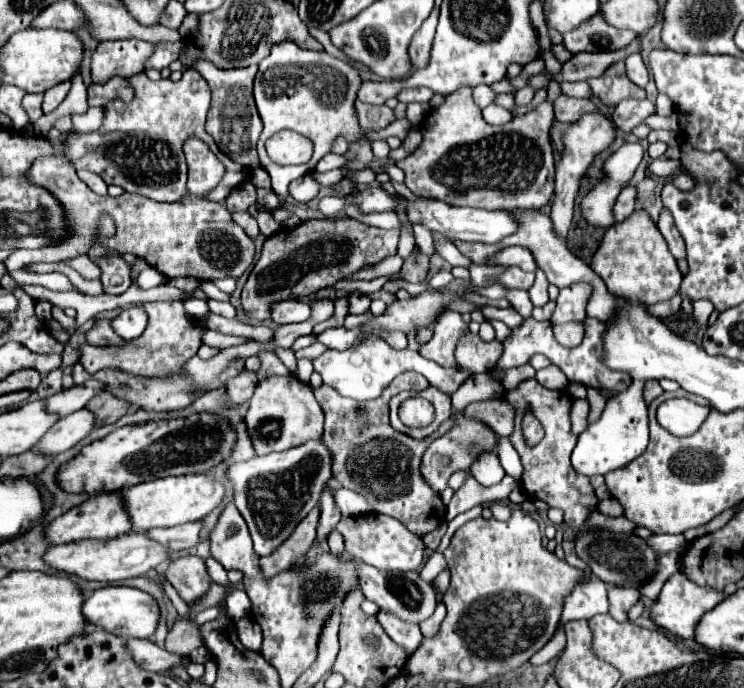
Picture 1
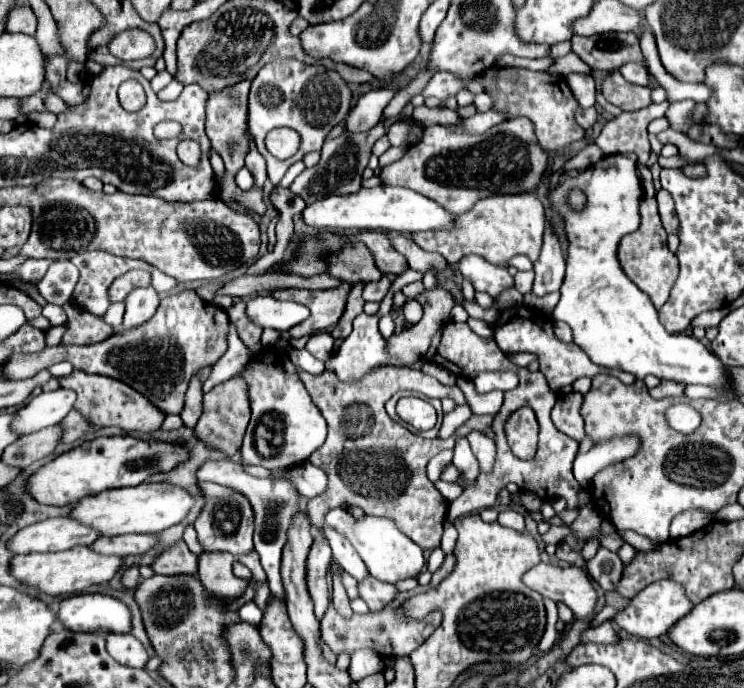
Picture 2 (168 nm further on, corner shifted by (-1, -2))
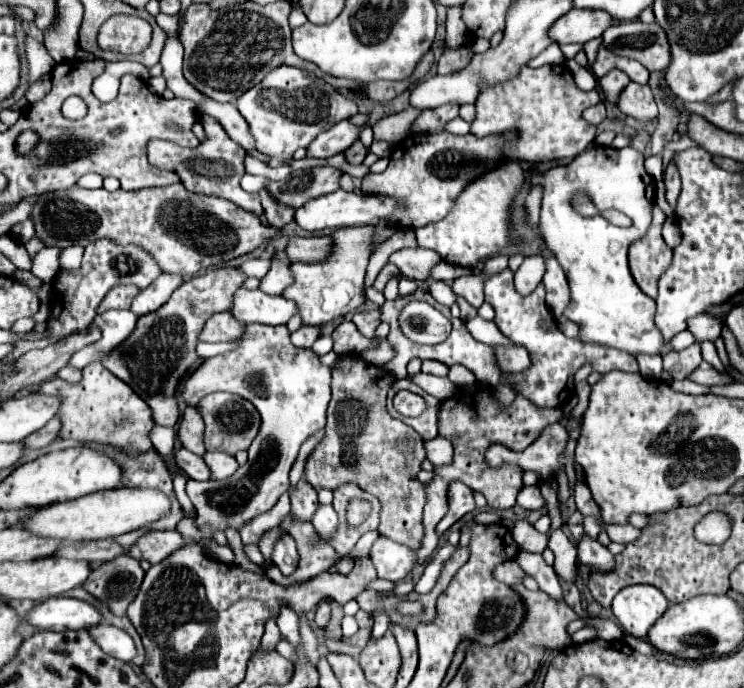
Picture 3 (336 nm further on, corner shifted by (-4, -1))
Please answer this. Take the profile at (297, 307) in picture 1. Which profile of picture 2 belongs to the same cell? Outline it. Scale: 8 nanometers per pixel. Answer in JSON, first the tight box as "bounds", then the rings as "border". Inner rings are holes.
{"bounds":[247,296,309,332],"border":[[[255,296],[247,302],[247,316],[261,328],[287,332],[291,326],[303,322],[309,316],[309,310],[297,302],[281,302],[271,296]]]}

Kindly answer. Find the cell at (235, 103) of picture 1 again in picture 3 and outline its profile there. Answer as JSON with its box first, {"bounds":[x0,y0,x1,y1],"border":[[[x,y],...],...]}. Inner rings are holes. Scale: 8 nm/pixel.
{"bounds":[148,115,262,215],"border":[[[204,115],[202,117],[202,125],[204,125],[204,131],[208,135],[208,141],[200,143],[196,149],[184,149],[184,147],[172,145],[172,143],[166,145],[160,139],[152,139],[148,143],[148,161],[154,167],[160,167],[160,169],[178,173],[180,179],[182,179],[182,185],[188,191],[192,191],[192,193],[224,197],[224,199],[236,203],[238,207],[242,207],[246,211],[252,211],[254,215],[262,215],[260,197],[258,195],[252,195],[252,193],[246,193],[240,187],[240,179],[244,175],[244,157],[246,157],[246,151],[242,147],[238,147],[238,143],[234,143],[226,135],[224,127],[214,117]]]}

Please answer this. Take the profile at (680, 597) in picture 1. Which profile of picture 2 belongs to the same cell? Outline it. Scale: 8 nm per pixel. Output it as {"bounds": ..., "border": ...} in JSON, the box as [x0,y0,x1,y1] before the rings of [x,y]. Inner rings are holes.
{"bounds":[613,580,693,638],"border":[[[663,580],[649,584],[637,596],[633,596],[631,602],[615,614],[613,622],[617,622],[623,630],[627,630],[637,638],[657,638],[667,634],[667,628],[671,628],[671,624],[675,624],[675,620],[679,620],[679,616],[685,616],[691,608],[693,604],[687,600],[683,586],[677,586],[671,580]]]}

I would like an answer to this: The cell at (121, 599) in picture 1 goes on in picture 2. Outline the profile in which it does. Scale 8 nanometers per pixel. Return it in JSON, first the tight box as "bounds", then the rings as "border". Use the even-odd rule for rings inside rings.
{"bounds":[57,594,131,632],"border":[[[77,594],[59,602],[57,620],[73,632],[129,632],[131,612],[105,594]]]}

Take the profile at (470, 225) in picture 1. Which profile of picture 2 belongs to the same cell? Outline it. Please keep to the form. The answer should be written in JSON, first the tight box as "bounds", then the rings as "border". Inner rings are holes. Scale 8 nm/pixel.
{"bounds":[303,186,453,234],"border":[[[377,186],[377,188],[361,188],[355,194],[345,196],[327,196],[323,200],[317,200],[309,204],[303,210],[303,222],[317,230],[395,230],[399,234],[411,234],[411,232],[423,232],[431,228],[451,228],[453,216],[439,208],[439,204],[427,200],[425,196],[419,196],[417,192],[411,192],[409,188],[391,188],[391,186]]]}

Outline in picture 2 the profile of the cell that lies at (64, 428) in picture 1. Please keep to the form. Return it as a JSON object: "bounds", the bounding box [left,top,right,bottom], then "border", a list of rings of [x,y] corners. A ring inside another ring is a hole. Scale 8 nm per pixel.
{"bounds":[1,426,61,468],"border":[[[49,426],[39,432],[21,436],[9,448],[3,450],[1,462],[15,466],[15,468],[27,468],[31,462],[41,460],[43,456],[51,454],[55,446],[59,444],[59,436],[61,436],[59,426]]]}

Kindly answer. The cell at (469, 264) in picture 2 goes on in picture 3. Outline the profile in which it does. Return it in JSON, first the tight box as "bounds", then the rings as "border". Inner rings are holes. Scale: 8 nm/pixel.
{"bounds":[484,269,638,407],"border":[[[506,269],[506,271],[486,279],[484,293],[486,293],[486,301],[496,311],[494,323],[498,325],[498,329],[508,339],[512,339],[516,345],[526,347],[532,361],[534,361],[530,371],[524,371],[516,377],[518,393],[524,395],[526,399],[530,399],[534,405],[538,405],[538,407],[560,407],[562,403],[566,403],[575,391],[573,377],[576,371],[586,363],[594,365],[594,371],[598,371],[598,373],[608,373],[612,369],[620,369],[620,371],[626,371],[626,373],[638,373],[638,363],[628,353],[608,349],[608,347],[602,347],[602,345],[586,345],[586,343],[580,343],[578,339],[566,337],[558,329],[556,319],[550,315],[545,302],[546,291],[542,283],[538,285],[534,293],[522,297],[514,289],[512,271]]]}

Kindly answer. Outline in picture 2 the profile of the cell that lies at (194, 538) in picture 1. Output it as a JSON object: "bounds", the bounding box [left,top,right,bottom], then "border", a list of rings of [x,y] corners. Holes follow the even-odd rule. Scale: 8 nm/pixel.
{"bounds":[89,534,157,556],"border":[[[125,534],[115,538],[99,538],[89,548],[97,554],[113,554],[113,556],[129,556],[129,554],[143,554],[153,548],[157,538],[151,534]]]}

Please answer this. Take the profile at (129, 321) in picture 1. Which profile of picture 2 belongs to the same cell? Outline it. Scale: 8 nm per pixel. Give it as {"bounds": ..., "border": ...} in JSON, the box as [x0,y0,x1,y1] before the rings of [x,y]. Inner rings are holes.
{"bounds":[123,288,159,328],"border":[[[135,288],[127,298],[125,298],[125,318],[123,318],[123,328],[135,328],[147,318],[155,314],[159,306],[159,294],[151,288]]]}

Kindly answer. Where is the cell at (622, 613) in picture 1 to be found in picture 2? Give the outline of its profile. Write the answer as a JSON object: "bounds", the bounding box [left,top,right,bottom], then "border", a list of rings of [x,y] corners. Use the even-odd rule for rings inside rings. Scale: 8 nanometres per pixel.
{"bounds":[585,548,623,592],"border":[[[599,548],[597,554],[585,562],[585,570],[605,592],[615,592],[615,584],[623,572],[623,562],[615,552]]]}

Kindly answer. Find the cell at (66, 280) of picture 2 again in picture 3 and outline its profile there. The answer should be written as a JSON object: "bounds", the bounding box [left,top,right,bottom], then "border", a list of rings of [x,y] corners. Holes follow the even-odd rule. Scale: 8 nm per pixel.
{"bounds":[60,247,84,273],"border":[[[68,247],[60,253],[60,273],[62,271],[78,271],[80,259],[84,249],[82,247]]]}

